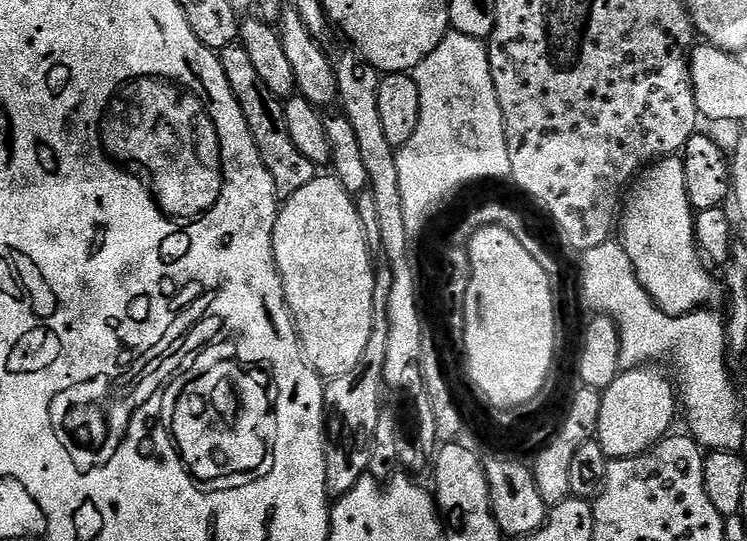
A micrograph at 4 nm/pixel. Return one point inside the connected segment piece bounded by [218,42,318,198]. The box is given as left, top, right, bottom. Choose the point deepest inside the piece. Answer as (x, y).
(264, 112)

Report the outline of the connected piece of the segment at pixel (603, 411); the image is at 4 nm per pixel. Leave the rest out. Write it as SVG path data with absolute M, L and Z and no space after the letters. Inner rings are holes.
M641 366L621 371L615 382L603 389L594 440L608 458L641 456L673 431L672 419L678 416L678 392L669 373L660 368L663 367Z

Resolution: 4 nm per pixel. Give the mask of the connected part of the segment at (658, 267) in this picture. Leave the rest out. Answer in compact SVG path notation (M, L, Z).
M679 155L665 156L656 163L647 165L631 185L622 205L622 215L618 221L618 242L630 254L637 282L650 294L650 298L666 314L685 316L688 312L704 310L716 296L718 280L708 273L709 265L696 243L696 217L688 191L686 190L686 170Z

